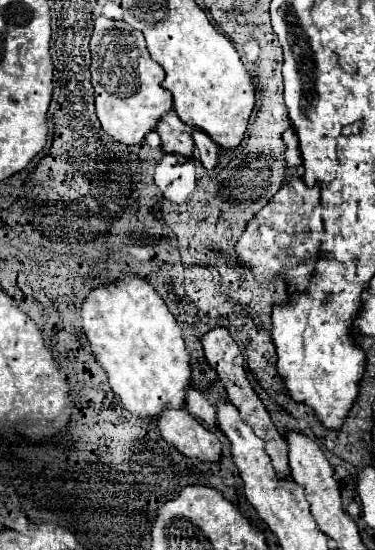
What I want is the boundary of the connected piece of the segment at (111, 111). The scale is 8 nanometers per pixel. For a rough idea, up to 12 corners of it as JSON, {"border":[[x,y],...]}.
{"border":[[99,16],[91,36],[103,130],[141,144],[173,108],[139,30]]}

